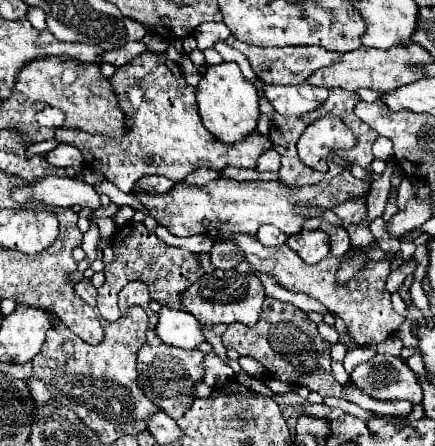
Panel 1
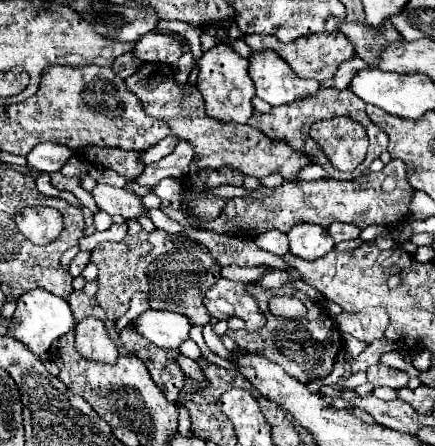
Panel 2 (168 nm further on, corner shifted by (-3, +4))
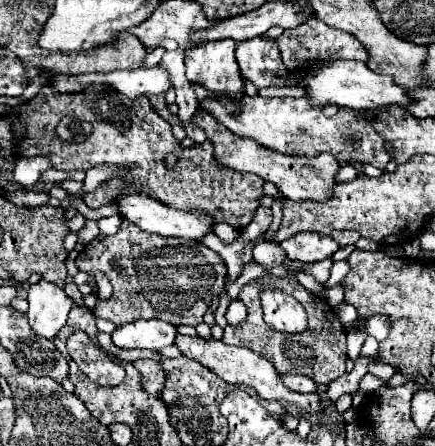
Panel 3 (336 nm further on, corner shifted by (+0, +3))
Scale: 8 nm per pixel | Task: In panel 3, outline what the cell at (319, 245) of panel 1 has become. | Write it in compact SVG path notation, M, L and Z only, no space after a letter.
M299 233L291 239L285 239L279 243L285 251L287 259L299 261L299 263L317 263L331 255L335 255L341 247L327 235L315 235L313 233Z

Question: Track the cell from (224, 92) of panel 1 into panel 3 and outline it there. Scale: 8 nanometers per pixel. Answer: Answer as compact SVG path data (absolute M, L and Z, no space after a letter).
M233 39L195 45L185 55L187 79L199 81L209 91L227 91L233 99L241 99L243 79L235 59L235 47L237 43Z

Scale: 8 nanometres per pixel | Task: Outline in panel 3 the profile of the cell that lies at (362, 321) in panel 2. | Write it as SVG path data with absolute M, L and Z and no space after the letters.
M381 315L369 317L369 319L365 321L365 333L367 333L367 335L373 335L377 341L383 341L383 339L387 339L387 335L389 335L389 323L387 323Z

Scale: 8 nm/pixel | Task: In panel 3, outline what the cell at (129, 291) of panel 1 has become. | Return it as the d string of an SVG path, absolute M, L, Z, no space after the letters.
M139 359L133 365L141 373L141 387L149 395L159 395L159 391L163 391L163 375L159 371L159 363L151 359Z

